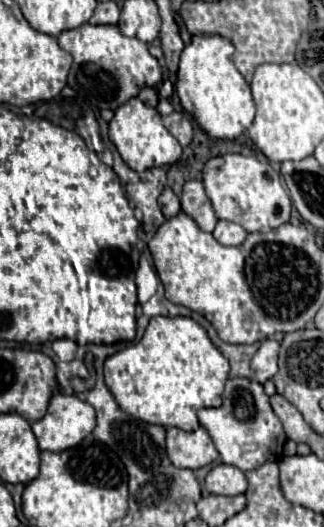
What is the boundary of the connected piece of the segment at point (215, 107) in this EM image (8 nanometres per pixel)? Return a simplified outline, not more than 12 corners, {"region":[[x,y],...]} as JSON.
{"region":[[193,35],[175,91],[213,139],[255,119],[251,87],[221,35]]}

